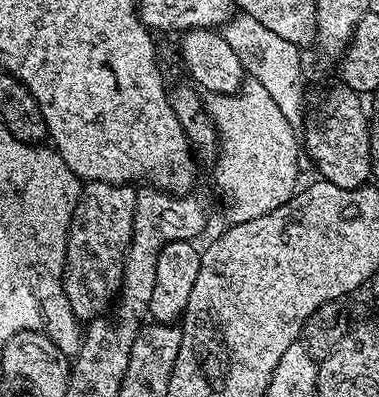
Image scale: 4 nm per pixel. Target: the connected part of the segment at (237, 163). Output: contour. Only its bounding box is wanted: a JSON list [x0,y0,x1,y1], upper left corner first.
[206,79,302,225]

